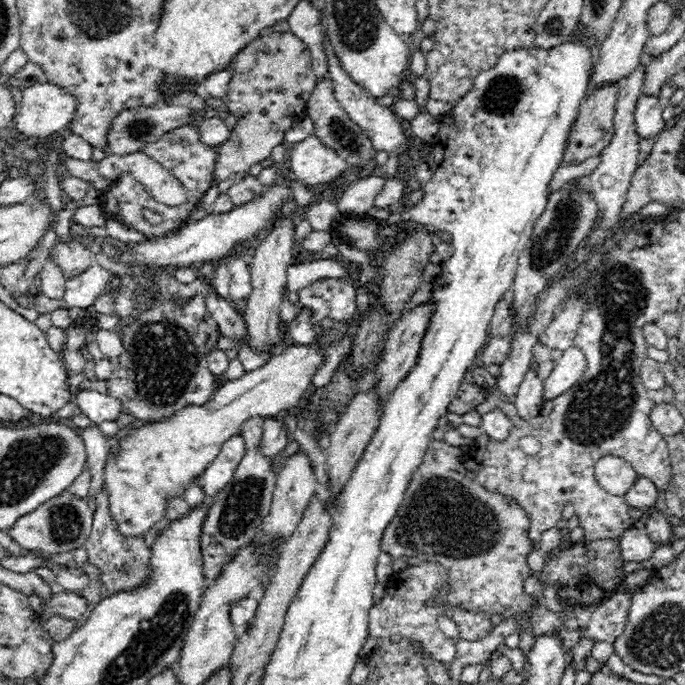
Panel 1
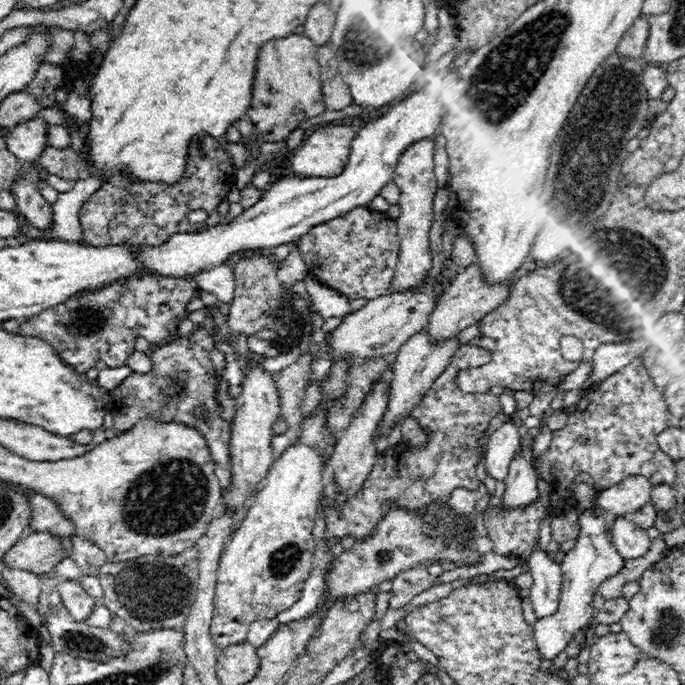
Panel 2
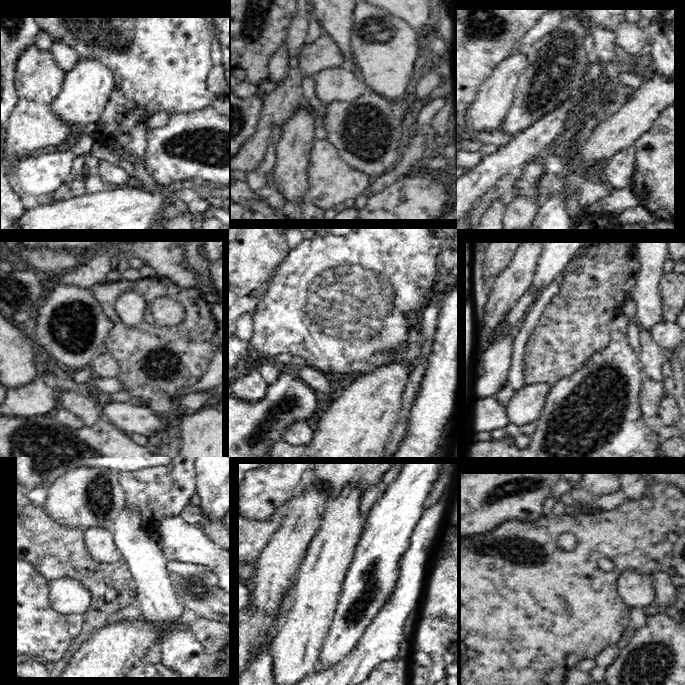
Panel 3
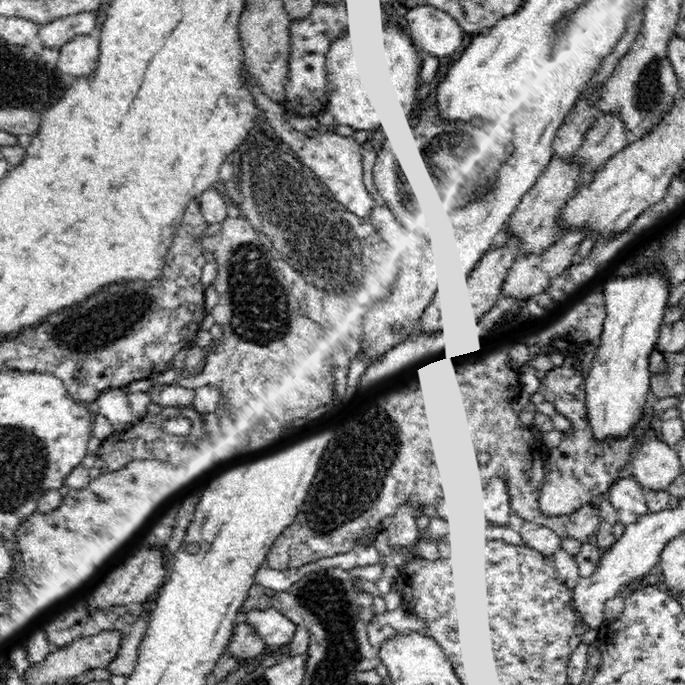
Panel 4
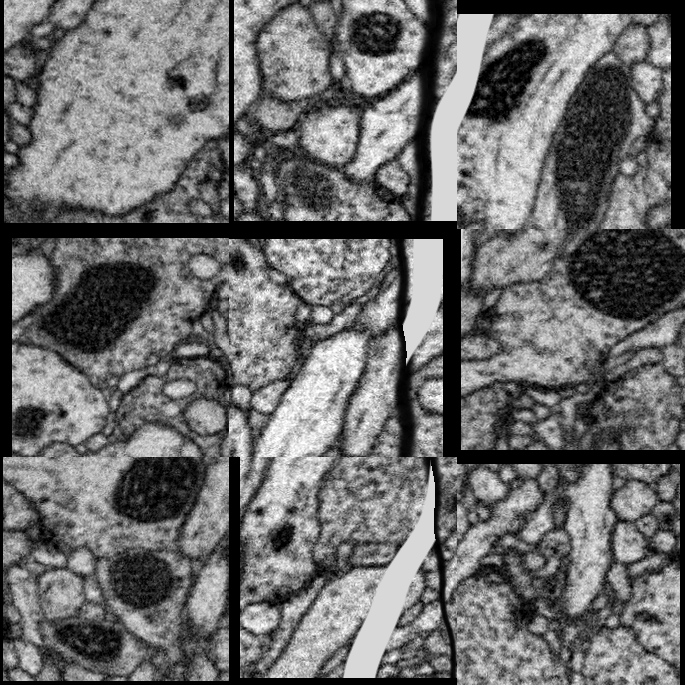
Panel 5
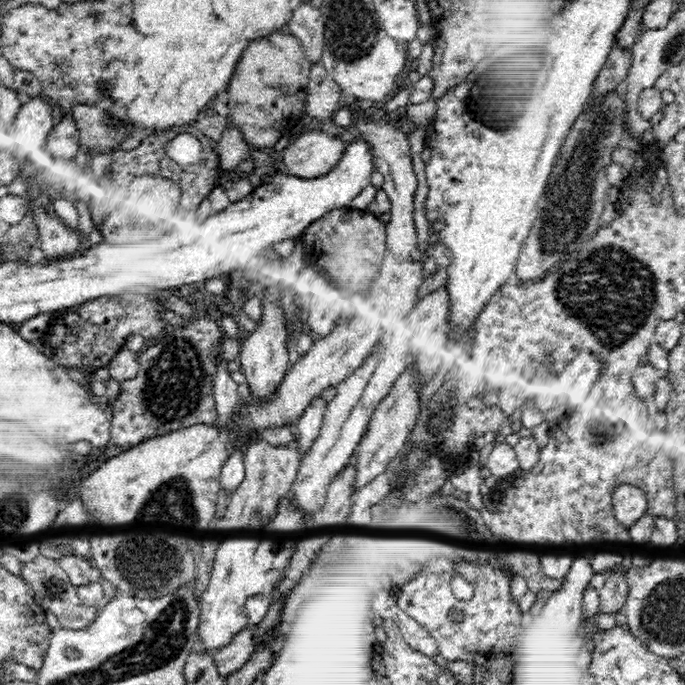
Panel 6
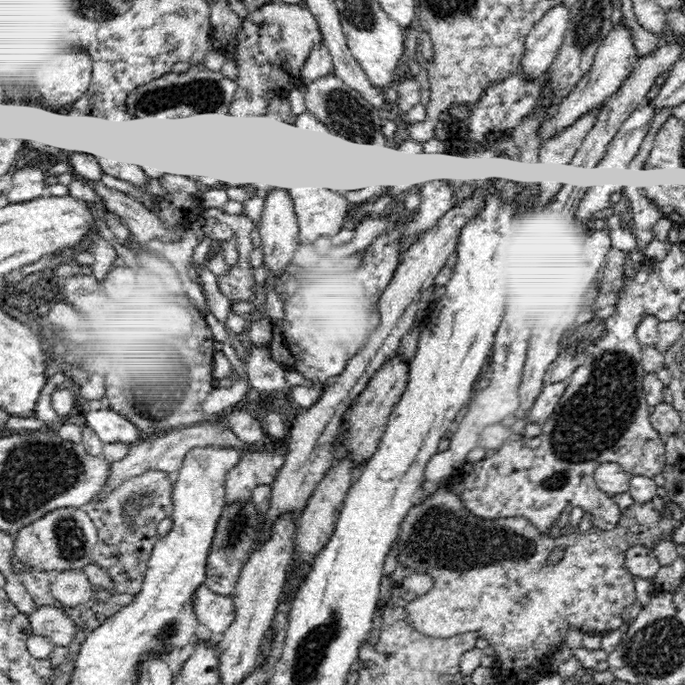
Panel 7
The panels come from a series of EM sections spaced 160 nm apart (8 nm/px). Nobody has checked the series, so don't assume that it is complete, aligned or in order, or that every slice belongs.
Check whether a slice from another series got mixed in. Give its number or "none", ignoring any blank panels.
none

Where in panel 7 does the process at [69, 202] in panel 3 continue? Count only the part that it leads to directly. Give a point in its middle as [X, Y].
[16, 234]

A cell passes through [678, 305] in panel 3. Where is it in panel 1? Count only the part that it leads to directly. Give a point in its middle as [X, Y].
[607, 413]

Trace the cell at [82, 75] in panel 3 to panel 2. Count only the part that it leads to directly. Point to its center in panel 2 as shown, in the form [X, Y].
[28, 142]

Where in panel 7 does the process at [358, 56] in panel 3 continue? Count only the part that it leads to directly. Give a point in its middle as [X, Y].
[375, 40]

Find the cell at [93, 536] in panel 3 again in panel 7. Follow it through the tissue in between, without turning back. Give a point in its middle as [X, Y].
[73, 588]

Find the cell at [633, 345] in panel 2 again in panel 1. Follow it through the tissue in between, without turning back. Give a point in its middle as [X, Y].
[569, 368]

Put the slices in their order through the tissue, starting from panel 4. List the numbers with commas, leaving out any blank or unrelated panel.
4, 5, 2, 6, 1, 7, 3

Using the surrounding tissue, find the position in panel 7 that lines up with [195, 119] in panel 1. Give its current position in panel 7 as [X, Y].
[198, 85]

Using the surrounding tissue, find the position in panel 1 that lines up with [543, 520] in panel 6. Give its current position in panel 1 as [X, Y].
[538, 496]

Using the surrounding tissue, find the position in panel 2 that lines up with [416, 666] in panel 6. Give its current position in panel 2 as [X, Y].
[414, 674]

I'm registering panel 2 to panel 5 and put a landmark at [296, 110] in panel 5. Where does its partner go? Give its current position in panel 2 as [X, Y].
[298, 128]

